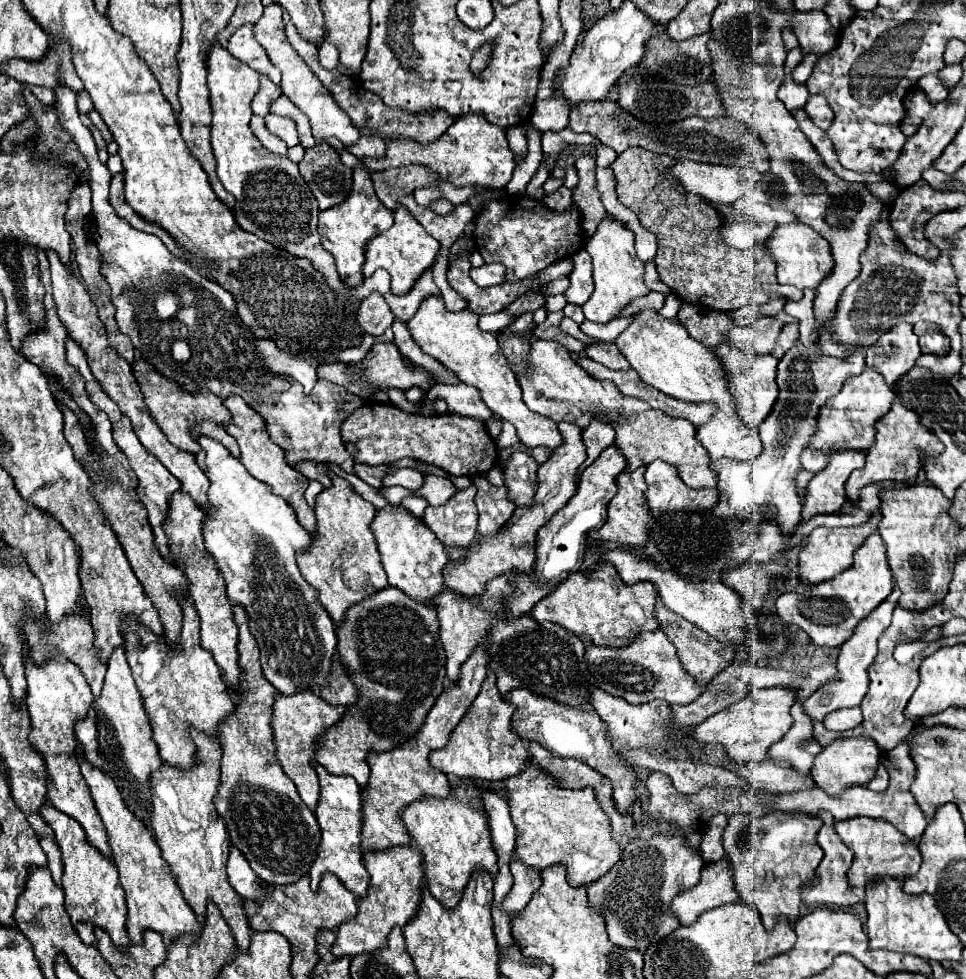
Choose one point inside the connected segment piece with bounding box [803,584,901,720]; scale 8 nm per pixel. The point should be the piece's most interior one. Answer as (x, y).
(856, 655)

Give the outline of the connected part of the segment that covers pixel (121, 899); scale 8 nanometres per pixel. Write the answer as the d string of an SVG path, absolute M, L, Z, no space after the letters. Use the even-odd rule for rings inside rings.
M45 804L41 808L41 816L53 828L55 840L57 840L57 844L61 848L61 854L63 854L63 866L65 866L65 872L63 872L65 908L67 908L67 912L71 916L71 922L73 922L75 930L79 932L83 944L95 946L97 944L95 928L101 928L101 930L105 930L111 936L113 944L123 952L123 948L127 948L131 944L131 940L127 936L125 892L121 890L115 864L109 858L103 858L87 842L87 836L83 832L81 824L77 824L77 820L65 816L57 808L53 808L51 804Z

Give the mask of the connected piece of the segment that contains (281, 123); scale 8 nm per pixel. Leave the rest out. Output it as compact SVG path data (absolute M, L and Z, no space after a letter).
M267 114L267 116L265 116L265 124L267 124L267 128L269 128L275 136L279 136L281 140L285 140L287 146L295 146L295 144L299 144L297 126L293 124L291 118L277 116L277 114Z

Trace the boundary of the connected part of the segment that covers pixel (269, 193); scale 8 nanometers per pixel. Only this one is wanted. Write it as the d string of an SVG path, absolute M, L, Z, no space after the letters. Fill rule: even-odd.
M215 44L207 58L209 68L209 92L211 92L211 106L213 106L213 124L211 124L211 146L217 160L217 176L225 190L235 196L237 204L233 208L237 224L249 232L259 236L261 240L287 250L289 254L297 258L305 258L311 262L317 272L323 274L327 286L335 296L343 296L347 312L355 312L355 302L365 300L369 294L379 292L394 314L395 318L407 322L415 314L423 298L439 296L439 288L435 286L431 272L427 270L415 288L409 294L397 296L391 294L390 275L385 270L377 270L371 278L365 278L363 286L349 288L341 282L333 258L325 248L321 246L319 232L317 232L317 200L309 192L305 180L297 172L297 164L291 162L287 156L277 156L261 146L257 136L251 132L249 120L253 116L249 102L257 94L259 74L251 70L247 64L241 64L241 60L233 58L227 50L221 48L221 44Z

